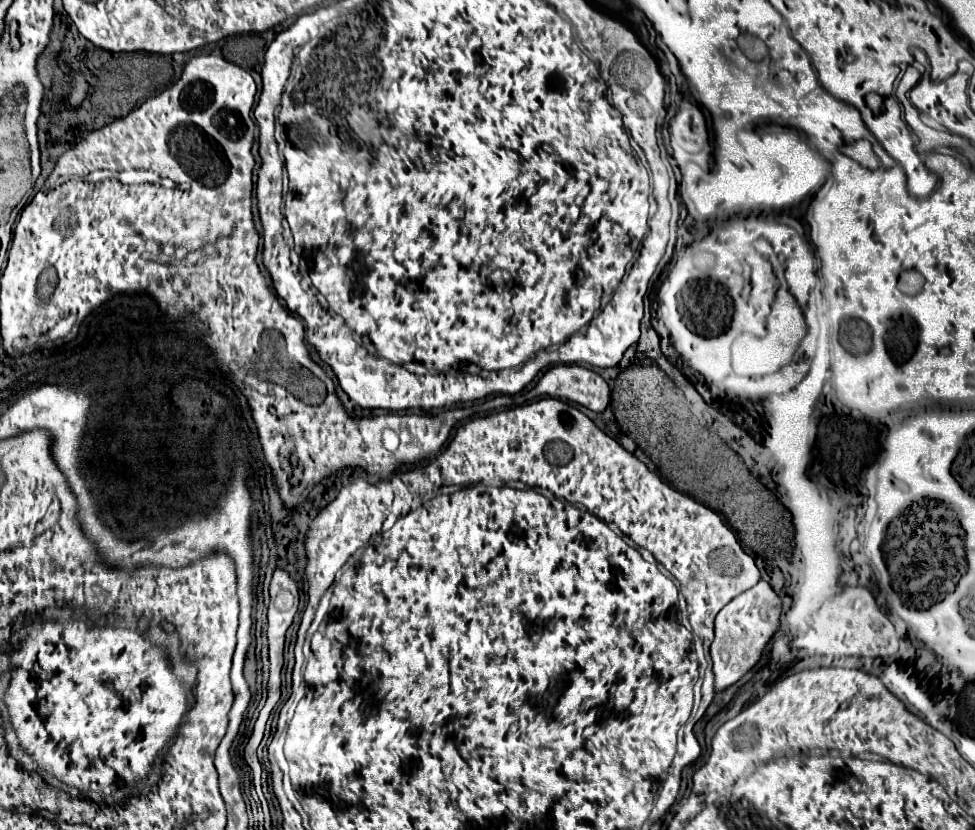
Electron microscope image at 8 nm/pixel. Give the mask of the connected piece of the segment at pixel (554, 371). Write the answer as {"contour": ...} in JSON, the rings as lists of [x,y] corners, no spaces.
{"contour":[[[556,365],[548,369],[534,389],[524,393],[524,399],[530,401],[542,395],[574,401],[596,413],[604,411],[610,403],[608,383],[598,373],[580,365]]]}

